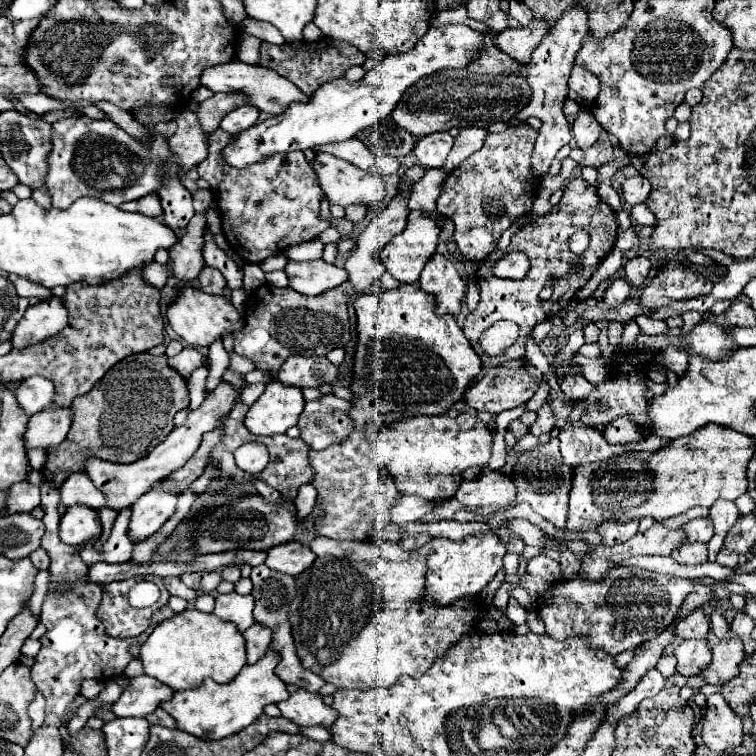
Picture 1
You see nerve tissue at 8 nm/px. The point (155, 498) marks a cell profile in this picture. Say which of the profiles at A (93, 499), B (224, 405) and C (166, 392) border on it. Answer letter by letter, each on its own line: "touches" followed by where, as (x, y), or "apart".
A: apart
B: touches (143, 493)
C: apart

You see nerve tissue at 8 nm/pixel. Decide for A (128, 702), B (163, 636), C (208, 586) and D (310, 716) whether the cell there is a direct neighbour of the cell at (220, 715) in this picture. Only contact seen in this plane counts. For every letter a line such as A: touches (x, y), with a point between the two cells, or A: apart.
A: touches (167, 699)
B: touches (214, 680)
C: apart
D: touches (287, 697)

